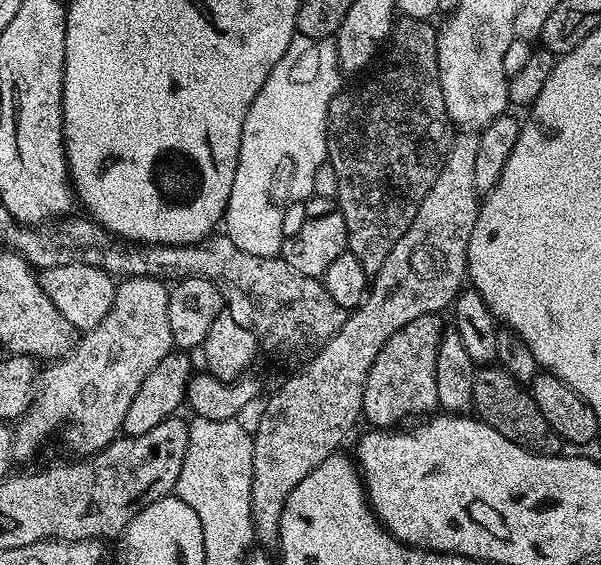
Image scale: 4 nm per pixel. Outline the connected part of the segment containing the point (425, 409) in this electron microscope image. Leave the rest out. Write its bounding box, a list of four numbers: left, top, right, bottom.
[362,314,445,427]

